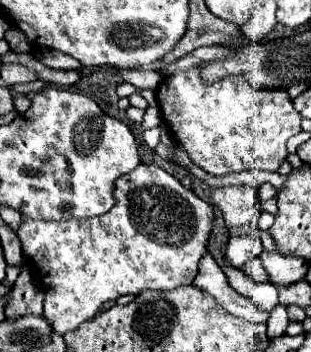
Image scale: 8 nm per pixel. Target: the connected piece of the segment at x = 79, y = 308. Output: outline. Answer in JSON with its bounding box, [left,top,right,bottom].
[18,164,214,334]

